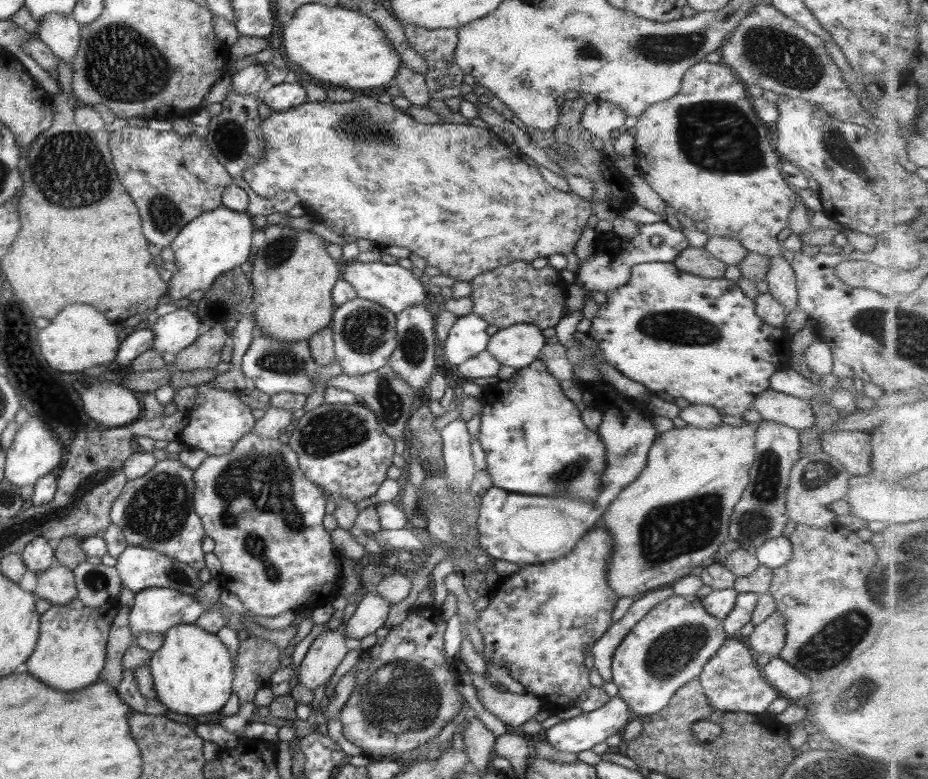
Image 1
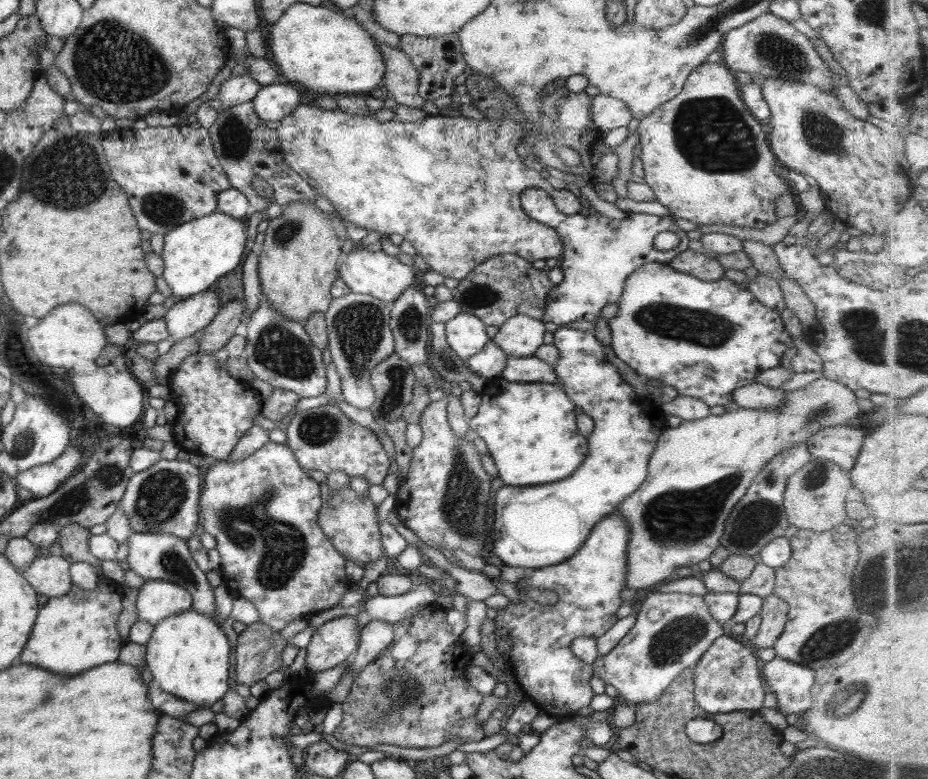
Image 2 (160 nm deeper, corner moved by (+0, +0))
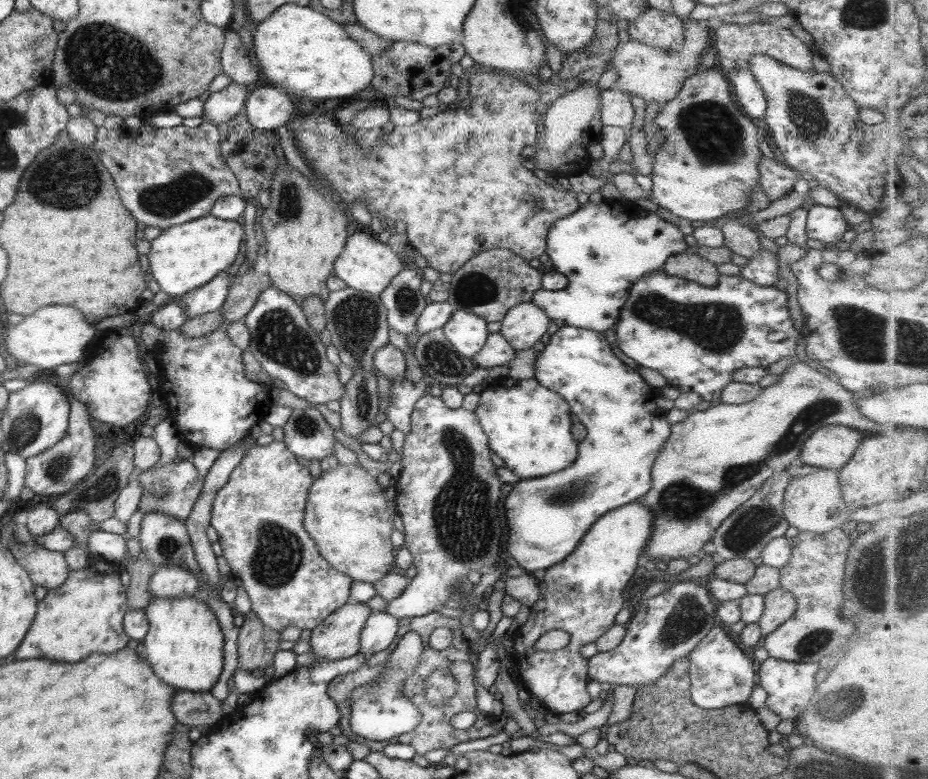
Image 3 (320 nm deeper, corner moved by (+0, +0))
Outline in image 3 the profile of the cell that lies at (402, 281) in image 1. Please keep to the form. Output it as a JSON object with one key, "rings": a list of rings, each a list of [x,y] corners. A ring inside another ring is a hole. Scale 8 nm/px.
{"rings":[[[357,229],[346,238],[339,256],[333,261],[332,274],[345,282],[347,287],[375,296],[387,286],[405,262],[404,257],[395,254],[387,244],[377,241],[370,232]]]}

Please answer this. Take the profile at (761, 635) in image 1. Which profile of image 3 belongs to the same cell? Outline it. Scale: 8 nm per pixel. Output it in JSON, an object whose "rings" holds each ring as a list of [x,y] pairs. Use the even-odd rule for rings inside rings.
{"rings":[[[781,587],[766,592],[763,598],[764,611],[756,623],[764,638],[795,612],[796,600],[790,592]]]}

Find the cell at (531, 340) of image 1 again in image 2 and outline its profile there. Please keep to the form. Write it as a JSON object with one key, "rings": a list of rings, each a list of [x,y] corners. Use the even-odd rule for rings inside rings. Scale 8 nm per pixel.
{"rings":[[[514,314],[498,326],[491,341],[509,357],[524,357],[533,354],[543,344],[543,334],[545,327],[541,320]]]}

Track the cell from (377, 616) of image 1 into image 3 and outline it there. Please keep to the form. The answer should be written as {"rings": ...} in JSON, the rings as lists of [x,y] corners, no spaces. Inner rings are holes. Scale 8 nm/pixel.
{"rings":[[[427,391],[424,396],[421,396],[415,405],[413,406],[413,411],[410,416],[409,424],[409,434],[405,436],[403,440],[403,446],[401,446],[401,471],[396,479],[395,488],[395,498],[394,504],[396,512],[399,518],[402,520],[403,532],[404,532],[404,542],[401,548],[405,548],[409,551],[412,564],[416,568],[416,574],[410,579],[408,585],[404,588],[397,598],[387,601],[386,613],[398,618],[413,618],[416,616],[423,616],[429,614],[430,612],[437,611],[438,608],[443,606],[444,602],[449,599],[451,592],[453,592],[453,584],[462,581],[461,584],[464,585],[463,580],[467,578],[467,574],[471,570],[475,570],[480,575],[488,572],[492,569],[492,566],[498,565],[497,554],[499,554],[499,542],[501,542],[501,532],[499,528],[499,512],[497,512],[497,506],[495,506],[495,500],[501,498],[501,485],[502,483],[497,478],[495,474],[496,467],[493,466],[489,456],[491,456],[491,451],[488,448],[487,438],[477,422],[477,418],[473,411],[467,411],[463,408],[457,408],[457,410],[449,410],[443,405],[437,396],[430,396]]]}

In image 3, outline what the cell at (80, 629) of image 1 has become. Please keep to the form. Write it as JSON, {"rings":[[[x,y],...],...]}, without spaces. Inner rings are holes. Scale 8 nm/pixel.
{"rings":[[[89,559],[83,568],[69,570],[67,578],[61,586],[46,589],[44,597],[36,604],[33,624],[29,626],[25,638],[13,652],[17,660],[27,658],[45,658],[57,662],[77,662],[85,658],[89,652],[109,654],[121,650],[129,642],[129,637],[122,627],[122,616],[128,609],[126,586],[119,579],[120,568],[117,564],[106,563],[99,559]]]}

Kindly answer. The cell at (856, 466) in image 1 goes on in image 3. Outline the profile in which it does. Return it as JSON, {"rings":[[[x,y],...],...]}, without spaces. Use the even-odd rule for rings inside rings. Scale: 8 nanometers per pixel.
{"rings":[[[823,426],[805,440],[798,454],[798,462],[838,472],[860,446],[864,435],[845,426]]]}

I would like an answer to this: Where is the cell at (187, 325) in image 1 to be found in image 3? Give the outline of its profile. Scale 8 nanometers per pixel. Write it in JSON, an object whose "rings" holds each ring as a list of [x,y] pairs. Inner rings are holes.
{"rings":[[[226,270],[212,276],[204,285],[186,292],[180,300],[188,319],[221,308],[230,287],[231,277]]]}

